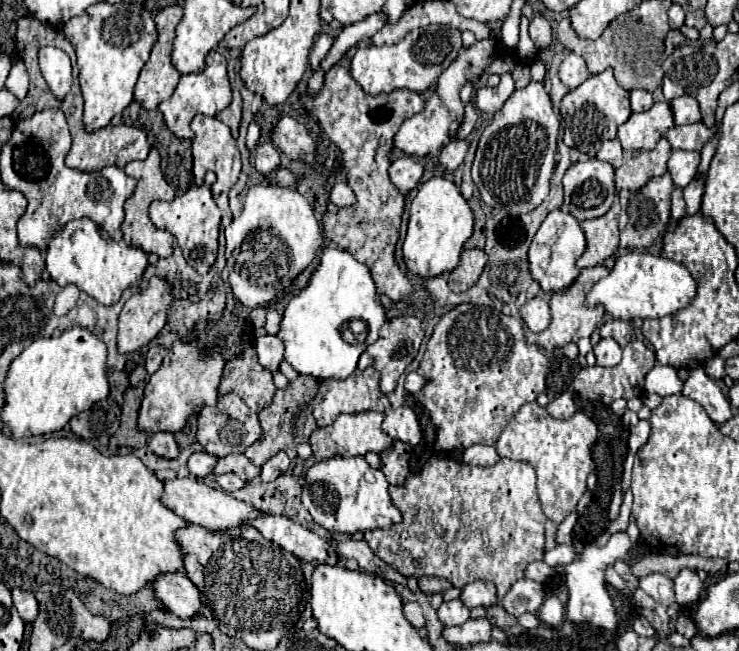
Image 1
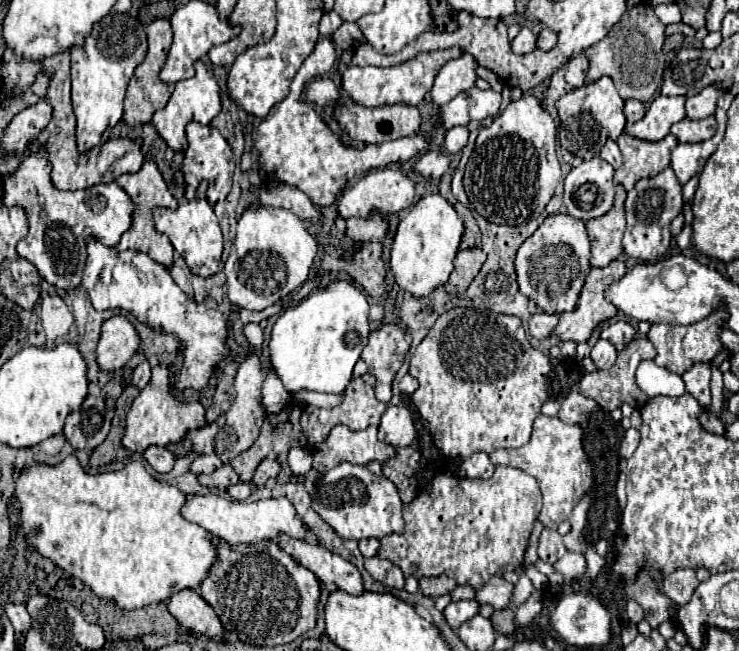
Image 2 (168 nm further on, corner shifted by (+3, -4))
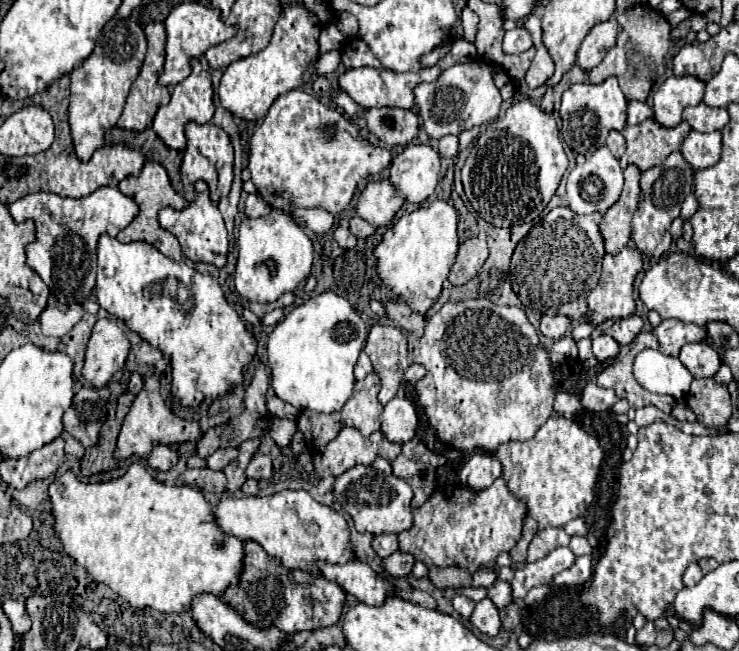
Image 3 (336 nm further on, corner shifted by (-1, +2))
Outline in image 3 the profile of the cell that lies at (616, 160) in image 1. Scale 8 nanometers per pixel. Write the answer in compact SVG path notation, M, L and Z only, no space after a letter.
M612 130L610 134L608 134L608 140L606 140L606 146L610 148L610 152L616 156L616 158L620 158L622 154L624 154L624 148L626 148L626 142L624 142L624 136L620 134L620 132L616 132L616 130Z

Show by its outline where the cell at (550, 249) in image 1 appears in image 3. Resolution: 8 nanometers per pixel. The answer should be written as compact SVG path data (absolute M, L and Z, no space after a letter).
M552 208L532 226L512 254L512 288L524 306L548 316L564 314L570 320L582 320L588 314L586 298L598 284L602 256L606 254L598 230L600 218L600 212L578 216L570 208Z

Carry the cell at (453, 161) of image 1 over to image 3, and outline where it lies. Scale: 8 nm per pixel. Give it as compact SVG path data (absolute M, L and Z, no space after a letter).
M424 144L406 146L406 150L392 160L390 180L406 202L424 202L440 180L440 154Z

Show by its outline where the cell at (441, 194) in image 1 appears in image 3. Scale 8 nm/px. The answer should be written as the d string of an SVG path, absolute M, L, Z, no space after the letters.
M432 200L410 214L404 214L398 224L392 224L382 242L376 246L378 274L384 284L402 296L412 310L426 312L440 296L442 284L454 264L458 250L458 212L450 202Z

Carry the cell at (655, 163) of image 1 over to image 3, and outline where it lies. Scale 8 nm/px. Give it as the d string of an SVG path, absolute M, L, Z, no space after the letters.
M652 118L640 122L638 126L626 126L622 130L626 138L626 152L620 158L620 166L626 168L634 164L640 172L660 166L672 152L680 150L688 132L690 126L686 122L680 122L674 128L664 128Z

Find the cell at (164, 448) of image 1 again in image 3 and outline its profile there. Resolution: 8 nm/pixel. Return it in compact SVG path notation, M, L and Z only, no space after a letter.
M164 444L154 446L148 456L148 464L156 470L170 470L176 462L178 462L178 452L172 450L170 446L164 446Z

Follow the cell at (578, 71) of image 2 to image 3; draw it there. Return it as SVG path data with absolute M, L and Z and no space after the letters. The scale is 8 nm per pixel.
M614 18L596 24L588 36L584 38L580 50L578 50L578 60L576 64L584 70L590 72L594 66L598 66L604 58L604 54L616 44L616 34L618 34L618 24Z

